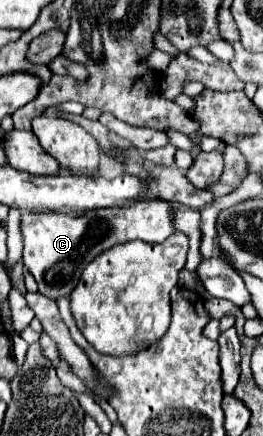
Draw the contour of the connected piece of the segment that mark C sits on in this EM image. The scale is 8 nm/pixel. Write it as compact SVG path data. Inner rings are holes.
M135 201L129 207L109 207L109 209L91 209L81 213L79 217L71 217L71 213L55 213L55 211L39 211L39 213L23 213L21 235L23 235L23 261L29 273L35 277L39 285L39 293L57 299L61 295L69 295L85 265L91 263L99 253L107 251L117 243L127 243L133 239L163 243L169 235L175 233L173 219L175 207L167 201Z

